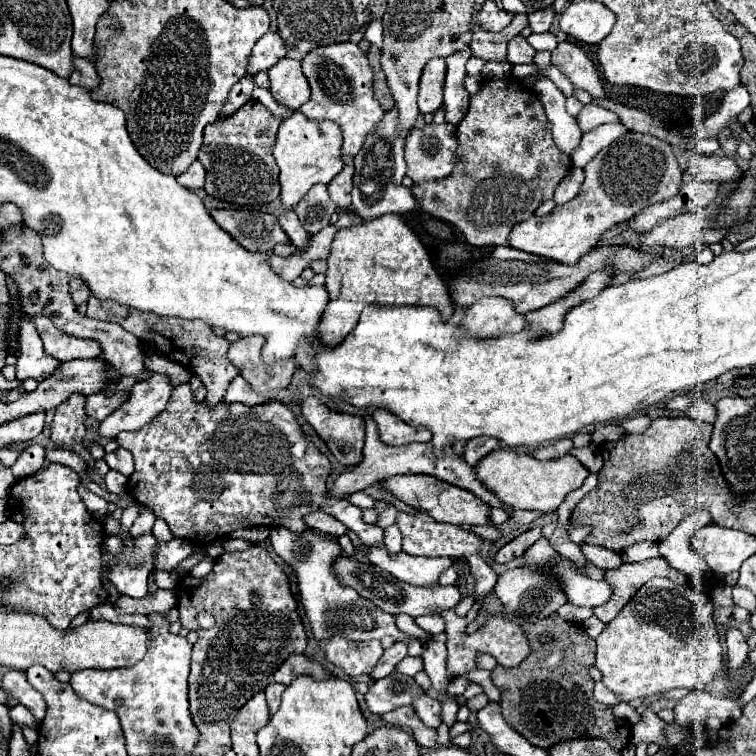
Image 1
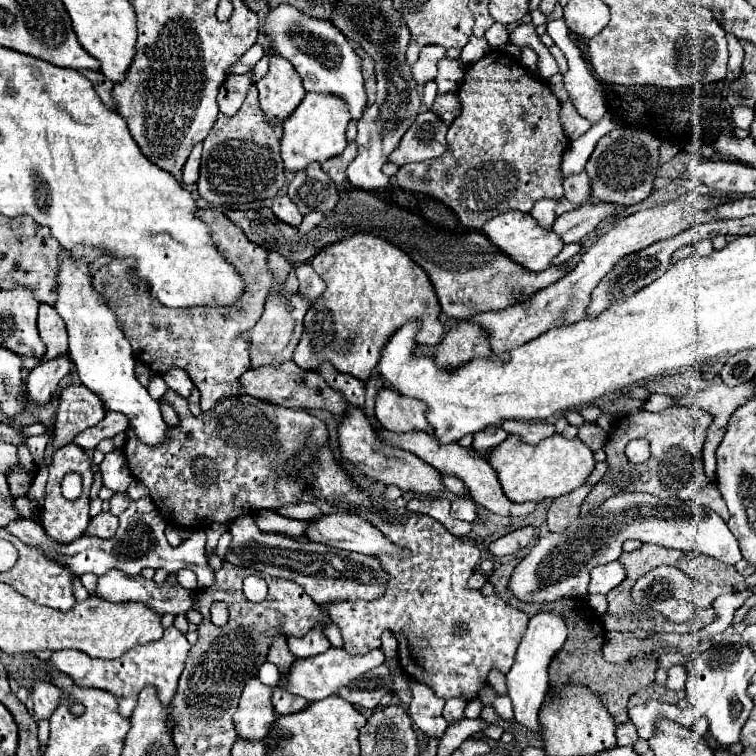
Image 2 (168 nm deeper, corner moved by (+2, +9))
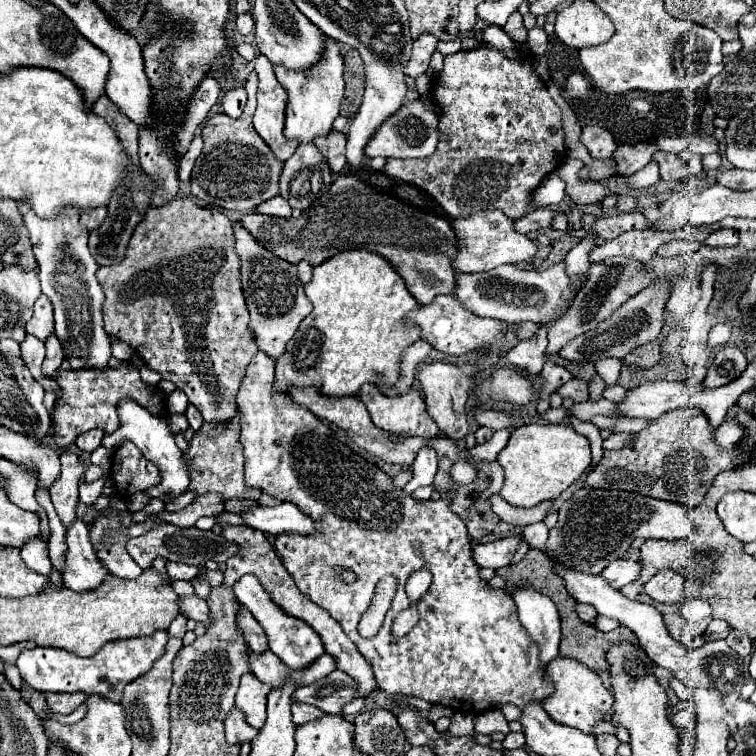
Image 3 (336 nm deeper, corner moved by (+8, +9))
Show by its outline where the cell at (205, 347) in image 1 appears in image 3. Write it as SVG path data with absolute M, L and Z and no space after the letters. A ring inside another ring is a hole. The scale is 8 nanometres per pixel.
M175 197L167 205L153 207L147 211L145 219L137 225L137 229L131 237L131 243L127 247L127 257L115 267L99 267L97 279L105 291L105 301L103 301L103 327L105 327L105 331L117 339L123 339L145 361L145 365L159 371L163 379L171 379L177 385L177 389L181 389L189 397L189 401L201 411L205 423L209 423L213 427L229 423L237 413L235 395L237 395L239 383L243 379L243 371L247 369L247 363L253 359L253 355L259 351L255 345L255 339L247 327L249 325L249 311L245 307L245 299L243 299L243 293L239 289L239 257L235 255L235 237L233 237L231 221L217 207L199 207L193 199Z

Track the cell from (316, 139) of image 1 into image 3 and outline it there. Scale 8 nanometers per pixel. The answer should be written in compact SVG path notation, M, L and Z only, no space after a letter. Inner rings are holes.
M335 39L323 41L321 59L309 67L307 71L301 69L287 69L283 65L275 65L273 71L277 81L287 91L287 109L285 109L285 133L287 139L299 139L301 143L313 141L317 135L327 135L335 117L341 111L343 101L343 55Z

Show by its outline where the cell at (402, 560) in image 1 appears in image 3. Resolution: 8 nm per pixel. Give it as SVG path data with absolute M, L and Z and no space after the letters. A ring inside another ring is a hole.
M281 503L277 507L249 507L239 513L247 527L263 533L279 535L285 531L309 535L315 531L315 521L307 519L293 503Z

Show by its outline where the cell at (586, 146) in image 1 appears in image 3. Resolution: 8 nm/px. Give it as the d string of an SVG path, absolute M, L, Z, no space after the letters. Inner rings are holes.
M551 173L533 193L531 207L533 209L543 209L543 207L553 207L559 205L565 197L565 183L559 179L559 175Z

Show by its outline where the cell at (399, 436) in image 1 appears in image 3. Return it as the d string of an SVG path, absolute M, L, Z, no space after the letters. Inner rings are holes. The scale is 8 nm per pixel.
M365 383L359 391L359 399L365 403L371 421L375 423L375 427L379 427L381 431L385 431L387 435L391 435L393 439L407 439L407 437L423 437L423 439L431 439L435 437L439 431L435 427L435 421L427 415L425 411L425 401L421 391L413 385L405 395L395 395L395 397L387 397L383 395L375 385Z

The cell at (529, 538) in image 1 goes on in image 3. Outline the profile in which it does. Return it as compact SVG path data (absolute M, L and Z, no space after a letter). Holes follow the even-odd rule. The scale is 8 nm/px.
M507 537L507 539L493 541L493 543L475 545L473 559L479 567L491 567L491 569L507 567L517 551L519 541L521 541L521 537Z

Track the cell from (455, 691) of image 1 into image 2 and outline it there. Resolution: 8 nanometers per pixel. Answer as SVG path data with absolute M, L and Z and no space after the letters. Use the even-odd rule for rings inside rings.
M539 613L539 615L531 617L527 633L523 635L521 645L519 645L519 659L515 659L511 671L505 675L509 697L511 697L513 709L515 709L515 719L521 725L529 727L531 731L539 733L537 715L539 715L539 707L541 707L545 693L547 693L549 659L553 659L553 655L563 647L565 639L567 639L567 627L561 617L551 615L551 613Z

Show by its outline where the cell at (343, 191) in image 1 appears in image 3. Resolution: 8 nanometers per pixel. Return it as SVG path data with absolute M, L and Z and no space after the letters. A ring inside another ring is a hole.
M331 131L331 135L325 135L325 137L315 137L315 145L323 151L331 171L337 175L343 167L345 167L345 145L347 145L347 139L341 131Z

